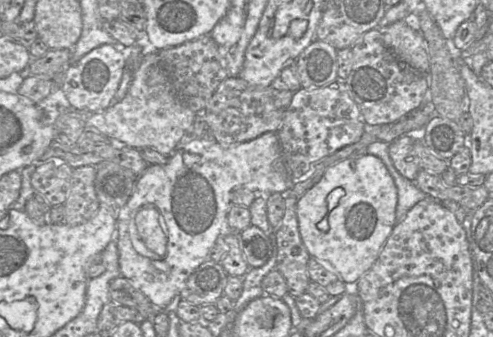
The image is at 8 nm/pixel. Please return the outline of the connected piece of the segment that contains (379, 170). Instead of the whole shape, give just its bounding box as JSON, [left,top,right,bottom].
[296,154,397,286]

